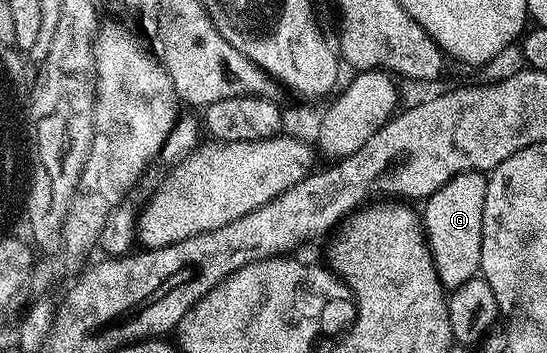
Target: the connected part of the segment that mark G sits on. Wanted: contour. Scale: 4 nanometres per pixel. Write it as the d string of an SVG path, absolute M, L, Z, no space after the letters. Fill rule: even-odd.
M464 171L427 196L422 210L422 226L436 273L445 289L456 288L477 278L482 257L482 205L486 205L488 175Z

